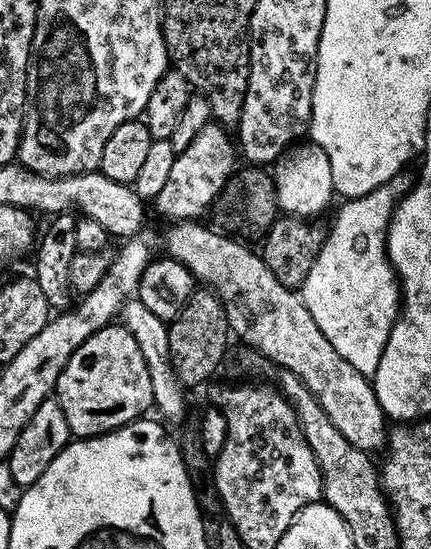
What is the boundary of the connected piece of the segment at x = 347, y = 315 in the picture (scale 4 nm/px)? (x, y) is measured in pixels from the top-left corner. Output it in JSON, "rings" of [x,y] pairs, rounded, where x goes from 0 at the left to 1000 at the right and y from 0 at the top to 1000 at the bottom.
{"rings":[[[930,311],[886,333],[886,341],[868,341],[868,348],[838,359],[805,361],[782,384],[719,497],[691,528],[710,566],[719,566],[747,610],[766,617],[775,639],[856,690],[872,683],[886,639],[933,556],[923,499],[900,472],[896,426],[910,388],[958,335],[958,317]]]}

